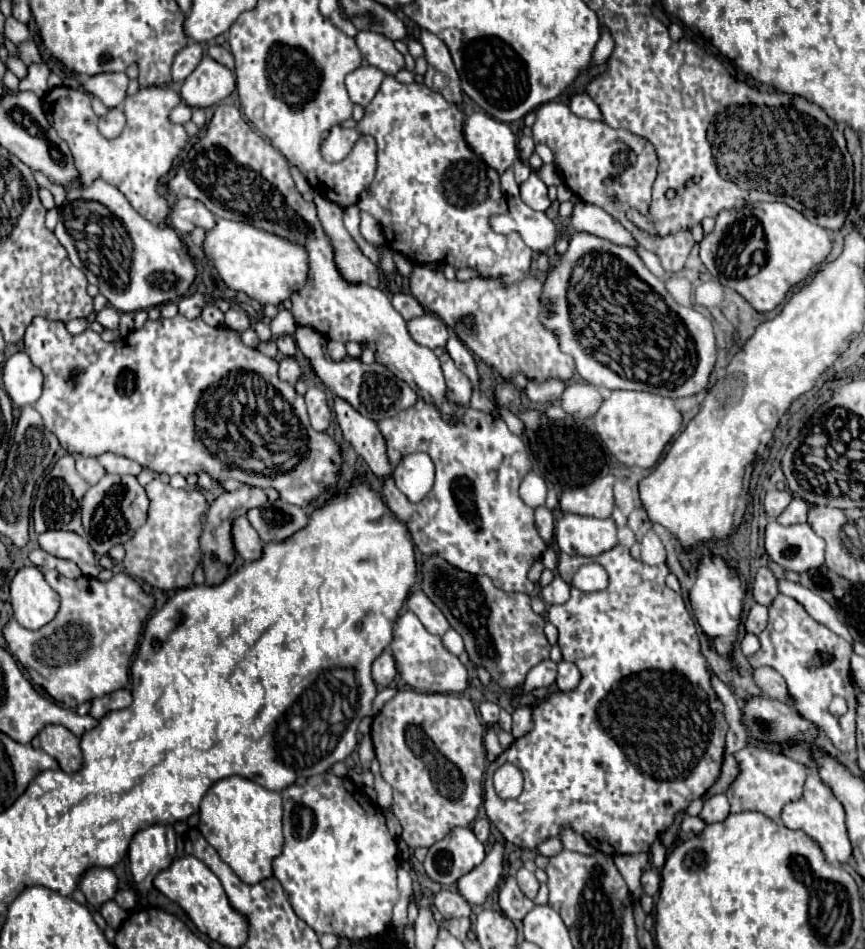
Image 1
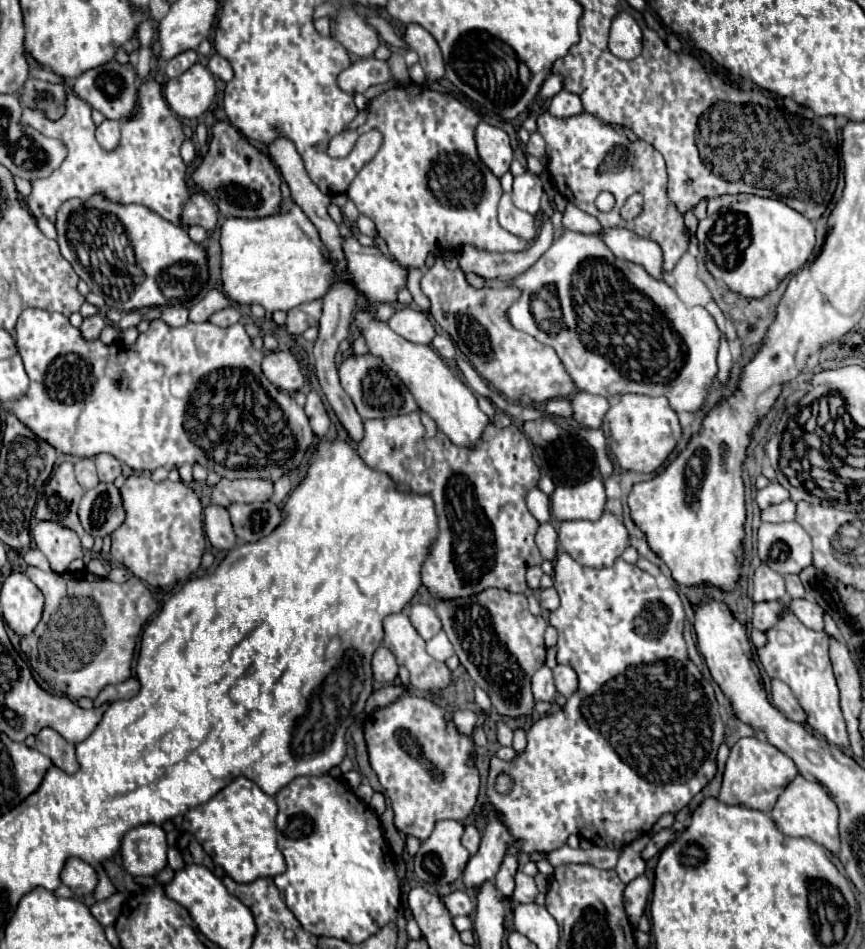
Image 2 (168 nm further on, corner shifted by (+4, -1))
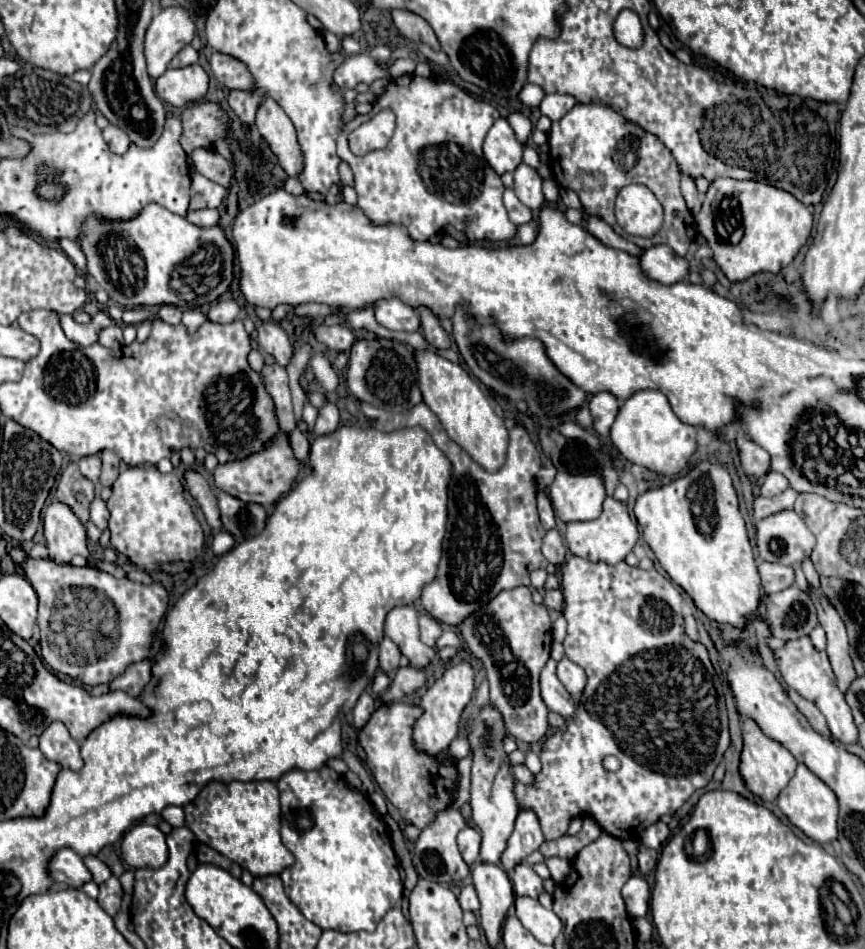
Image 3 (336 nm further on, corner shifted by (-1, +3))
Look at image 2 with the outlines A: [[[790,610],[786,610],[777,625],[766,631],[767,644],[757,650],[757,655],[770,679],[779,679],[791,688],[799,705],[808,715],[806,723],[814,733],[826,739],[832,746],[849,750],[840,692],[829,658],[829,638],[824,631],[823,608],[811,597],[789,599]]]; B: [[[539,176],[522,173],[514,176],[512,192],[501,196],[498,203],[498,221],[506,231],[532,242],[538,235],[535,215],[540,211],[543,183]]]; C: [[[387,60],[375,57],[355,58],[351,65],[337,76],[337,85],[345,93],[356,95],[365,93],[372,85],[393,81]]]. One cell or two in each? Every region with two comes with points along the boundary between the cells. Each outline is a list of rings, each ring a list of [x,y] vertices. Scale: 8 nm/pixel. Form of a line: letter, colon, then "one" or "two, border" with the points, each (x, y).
A: two, border (791, 609), (808, 628), (823, 630)
B: two, border (510, 194), (509, 196), (512, 201), (519, 208), (534, 216)
C: one

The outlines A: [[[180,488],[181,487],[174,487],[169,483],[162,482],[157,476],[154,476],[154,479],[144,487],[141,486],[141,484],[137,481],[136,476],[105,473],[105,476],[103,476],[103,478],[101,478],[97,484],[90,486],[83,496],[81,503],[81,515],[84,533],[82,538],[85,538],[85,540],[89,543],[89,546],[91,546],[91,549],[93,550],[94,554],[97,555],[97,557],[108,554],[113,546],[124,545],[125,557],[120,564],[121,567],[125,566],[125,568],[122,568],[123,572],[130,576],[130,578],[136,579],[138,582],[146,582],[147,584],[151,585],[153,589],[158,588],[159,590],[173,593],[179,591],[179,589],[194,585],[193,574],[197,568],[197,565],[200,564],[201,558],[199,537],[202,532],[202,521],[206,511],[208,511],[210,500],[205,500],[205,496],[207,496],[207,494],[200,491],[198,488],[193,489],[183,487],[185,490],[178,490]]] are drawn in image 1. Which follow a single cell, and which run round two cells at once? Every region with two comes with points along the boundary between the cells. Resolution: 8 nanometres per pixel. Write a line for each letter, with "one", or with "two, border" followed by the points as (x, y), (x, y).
A: two, border (145, 487), (144, 490), (149, 500), (147, 515), (144, 522), (124, 545)

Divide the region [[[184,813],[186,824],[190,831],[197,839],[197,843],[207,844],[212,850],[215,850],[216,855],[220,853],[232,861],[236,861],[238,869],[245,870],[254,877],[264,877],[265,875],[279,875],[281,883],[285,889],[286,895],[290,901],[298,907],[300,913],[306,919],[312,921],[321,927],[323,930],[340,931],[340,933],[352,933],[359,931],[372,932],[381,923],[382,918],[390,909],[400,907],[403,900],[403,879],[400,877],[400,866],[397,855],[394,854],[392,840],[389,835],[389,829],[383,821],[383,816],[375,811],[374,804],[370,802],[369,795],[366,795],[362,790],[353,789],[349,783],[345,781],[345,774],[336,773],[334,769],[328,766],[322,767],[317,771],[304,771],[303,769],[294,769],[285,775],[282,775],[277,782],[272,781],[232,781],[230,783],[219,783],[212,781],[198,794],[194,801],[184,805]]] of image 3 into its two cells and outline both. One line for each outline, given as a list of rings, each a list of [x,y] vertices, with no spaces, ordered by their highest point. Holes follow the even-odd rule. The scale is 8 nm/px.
[[[328,766],[317,771],[296,768],[282,775],[275,785],[280,794],[282,844],[295,858],[295,863],[279,874],[290,901],[306,919],[323,930],[340,933],[374,931],[390,909],[400,907],[403,879],[389,829],[383,816],[375,811],[369,795],[349,786],[344,772],[336,773]]]
[[[212,781],[198,794],[194,801],[184,805],[186,824],[197,839],[197,843],[207,844],[216,855],[220,853],[232,861],[236,861],[238,869],[245,870],[254,877],[264,877],[265,875],[279,875],[281,871],[287,869],[295,863],[295,858],[281,840],[281,806],[278,786],[272,781],[232,781],[230,783],[219,783]]]

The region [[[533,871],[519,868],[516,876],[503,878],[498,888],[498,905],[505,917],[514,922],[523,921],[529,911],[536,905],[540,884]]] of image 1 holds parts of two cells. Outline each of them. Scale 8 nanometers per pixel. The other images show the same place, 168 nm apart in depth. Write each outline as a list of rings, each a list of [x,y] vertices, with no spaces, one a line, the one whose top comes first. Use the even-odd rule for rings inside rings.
[[[524,867],[519,868],[515,876],[521,892],[523,892],[527,898],[534,901],[540,888],[539,881],[537,881],[535,876],[533,871],[529,871],[528,868]]]
[[[508,875],[503,878],[498,890],[498,905],[505,917],[514,922],[523,921],[536,902],[521,892],[516,877]]]

